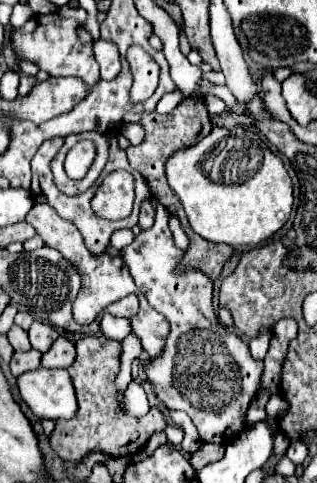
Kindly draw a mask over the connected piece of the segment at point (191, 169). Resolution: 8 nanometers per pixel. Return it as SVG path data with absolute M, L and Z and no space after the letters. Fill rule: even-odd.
M236 125L234 131L226 127L214 127L198 145L174 153L168 159L165 171L170 187L184 205L192 229L212 243L226 243L230 247L258 245L280 231L290 219L292 181L284 169L282 159L274 155L252 129L240 125Z

